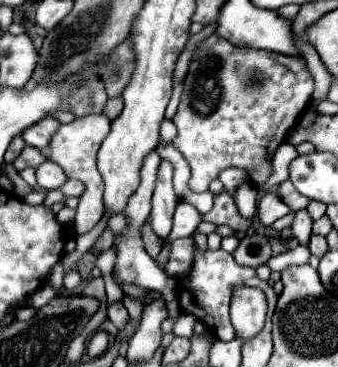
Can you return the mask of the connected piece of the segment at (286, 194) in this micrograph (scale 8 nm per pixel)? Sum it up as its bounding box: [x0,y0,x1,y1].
[278,180,310,212]

